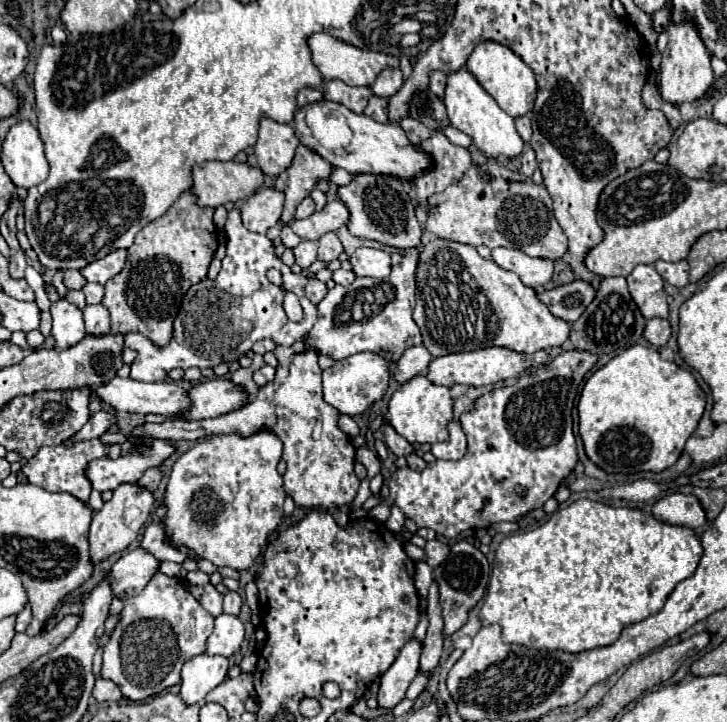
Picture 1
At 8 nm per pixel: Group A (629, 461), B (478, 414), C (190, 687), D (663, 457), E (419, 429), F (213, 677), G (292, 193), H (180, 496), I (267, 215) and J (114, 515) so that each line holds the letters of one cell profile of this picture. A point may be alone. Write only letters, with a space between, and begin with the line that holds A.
A D
B
C F
E
G
H
I
J

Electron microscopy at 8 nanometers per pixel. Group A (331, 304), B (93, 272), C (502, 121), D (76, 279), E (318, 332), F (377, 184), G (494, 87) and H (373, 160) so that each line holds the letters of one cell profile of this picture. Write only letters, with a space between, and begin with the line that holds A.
A E
B
C
D
F
G
H

